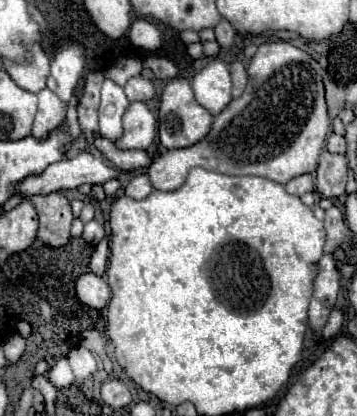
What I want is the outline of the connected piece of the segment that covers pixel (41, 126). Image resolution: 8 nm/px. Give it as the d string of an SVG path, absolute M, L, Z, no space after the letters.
M43 89L39 93L39 111L37 111L31 135L35 139L45 139L53 129L57 129L57 125L65 117L65 111L67 107L59 101L59 97L49 89Z

